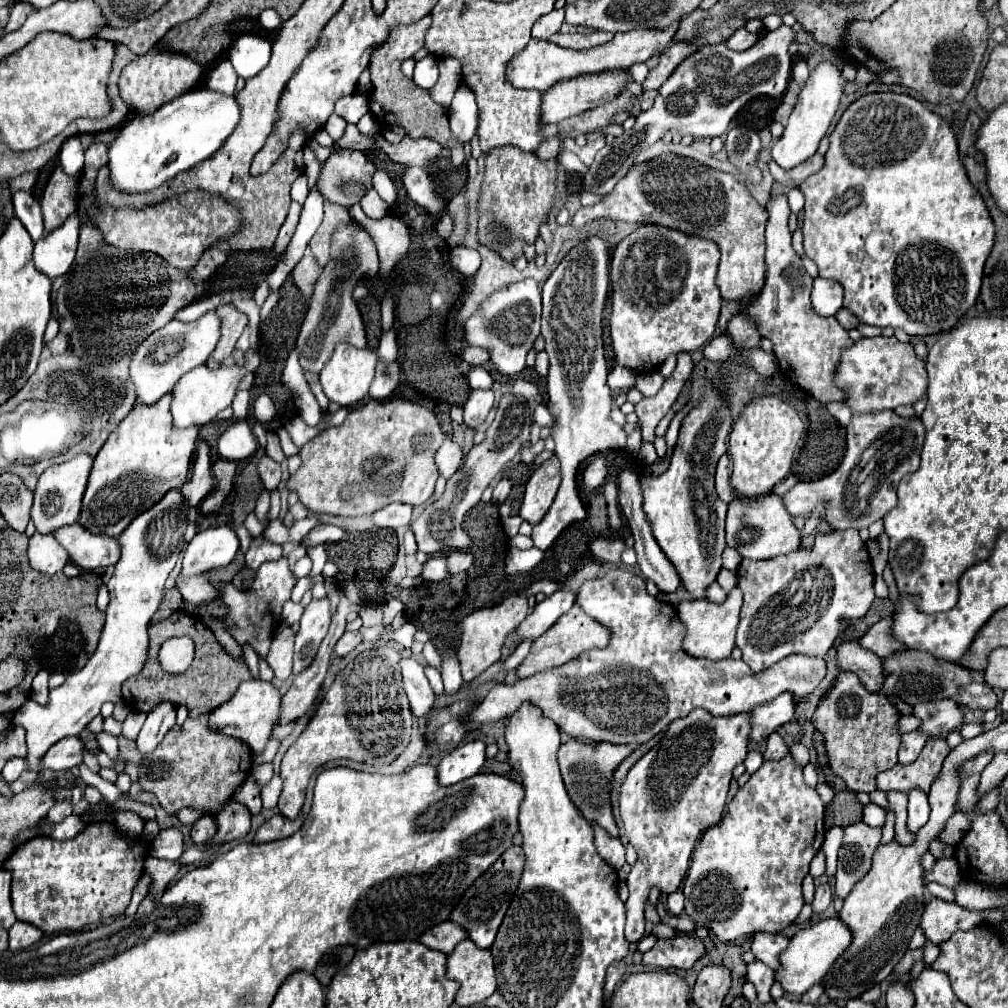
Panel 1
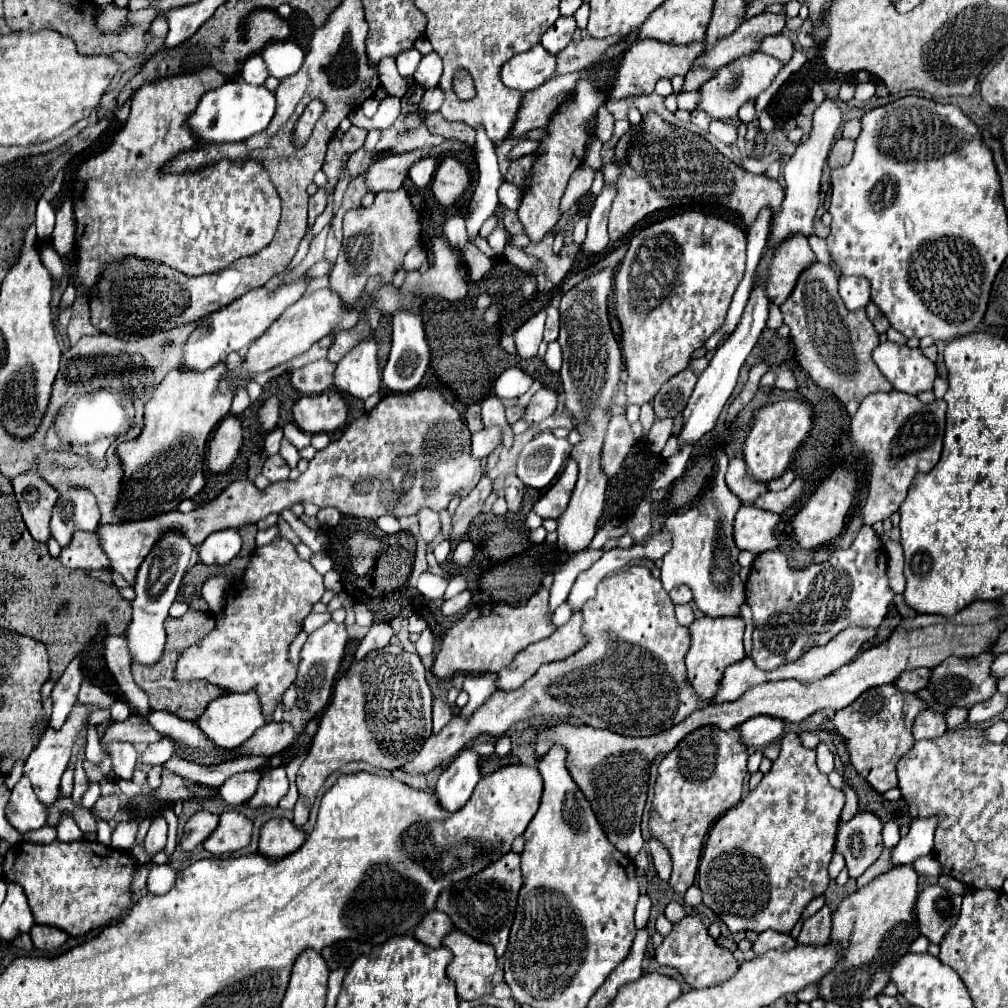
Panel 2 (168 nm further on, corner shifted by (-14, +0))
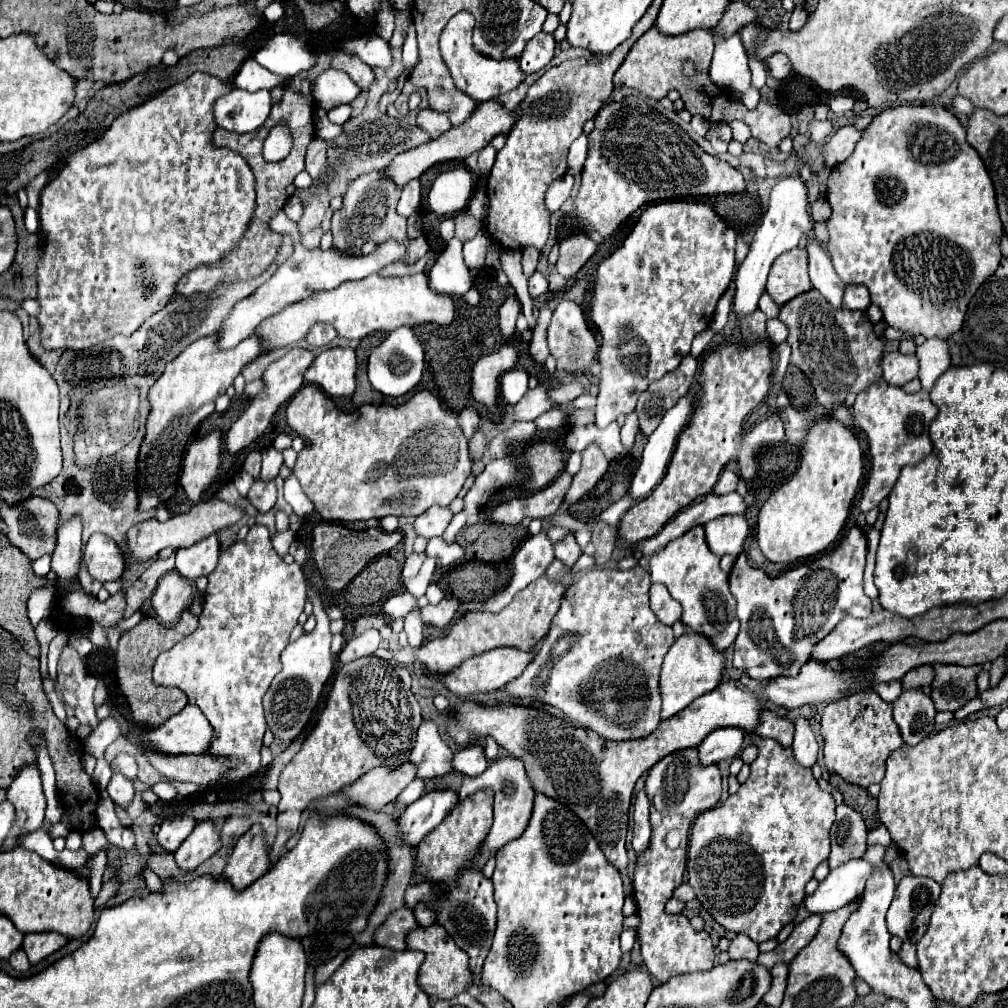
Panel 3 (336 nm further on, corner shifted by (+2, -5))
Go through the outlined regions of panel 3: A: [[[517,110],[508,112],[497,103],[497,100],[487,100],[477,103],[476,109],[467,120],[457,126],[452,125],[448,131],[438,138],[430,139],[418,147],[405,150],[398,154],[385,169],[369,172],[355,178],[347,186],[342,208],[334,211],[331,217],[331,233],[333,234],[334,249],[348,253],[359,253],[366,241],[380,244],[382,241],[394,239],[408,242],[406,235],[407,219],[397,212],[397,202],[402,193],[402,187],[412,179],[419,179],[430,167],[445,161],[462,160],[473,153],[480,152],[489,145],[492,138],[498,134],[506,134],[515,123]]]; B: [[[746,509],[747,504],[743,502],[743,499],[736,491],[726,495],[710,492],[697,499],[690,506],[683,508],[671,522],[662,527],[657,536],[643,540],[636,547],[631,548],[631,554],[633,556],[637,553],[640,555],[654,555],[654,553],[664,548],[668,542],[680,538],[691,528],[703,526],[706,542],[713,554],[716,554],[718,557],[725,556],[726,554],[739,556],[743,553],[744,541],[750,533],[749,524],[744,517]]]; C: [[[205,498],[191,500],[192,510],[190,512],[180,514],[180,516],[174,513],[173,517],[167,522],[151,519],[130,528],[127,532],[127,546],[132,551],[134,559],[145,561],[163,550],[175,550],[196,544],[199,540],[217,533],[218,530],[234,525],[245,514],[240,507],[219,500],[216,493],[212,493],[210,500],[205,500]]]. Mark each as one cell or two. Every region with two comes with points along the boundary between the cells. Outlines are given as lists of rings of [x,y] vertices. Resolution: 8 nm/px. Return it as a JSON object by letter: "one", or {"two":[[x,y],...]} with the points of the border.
{"A":{"two":[[385,169],[384,172],[401,187]]},"B":{"two":[[743,515],[741,513],[718,515],[702,525]]},"C":"one"}

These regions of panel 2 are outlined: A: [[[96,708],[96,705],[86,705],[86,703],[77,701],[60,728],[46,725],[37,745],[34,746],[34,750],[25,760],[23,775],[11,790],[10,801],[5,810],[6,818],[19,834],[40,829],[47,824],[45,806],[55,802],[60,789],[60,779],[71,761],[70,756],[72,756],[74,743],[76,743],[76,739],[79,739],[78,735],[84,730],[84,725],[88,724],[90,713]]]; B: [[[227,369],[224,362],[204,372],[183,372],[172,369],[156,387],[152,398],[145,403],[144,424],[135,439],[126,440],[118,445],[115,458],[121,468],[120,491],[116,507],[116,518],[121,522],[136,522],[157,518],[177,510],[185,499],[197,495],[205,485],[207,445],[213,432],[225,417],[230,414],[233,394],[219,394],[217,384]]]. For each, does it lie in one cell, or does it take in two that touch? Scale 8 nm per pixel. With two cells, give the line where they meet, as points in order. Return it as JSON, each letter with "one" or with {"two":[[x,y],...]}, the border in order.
{"A":{"two":[[23,774],[29,779],[36,797],[45,805]]},"B":"one"}

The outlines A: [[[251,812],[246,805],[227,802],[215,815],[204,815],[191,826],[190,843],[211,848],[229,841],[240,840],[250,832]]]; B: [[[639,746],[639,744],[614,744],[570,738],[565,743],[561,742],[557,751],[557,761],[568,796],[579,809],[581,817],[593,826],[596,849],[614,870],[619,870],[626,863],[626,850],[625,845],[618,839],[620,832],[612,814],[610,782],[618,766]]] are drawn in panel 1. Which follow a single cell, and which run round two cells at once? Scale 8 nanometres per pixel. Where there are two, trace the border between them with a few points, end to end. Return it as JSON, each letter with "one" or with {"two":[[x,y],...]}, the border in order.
{"A":{"two":[[214,815],[215,832],[206,846]]},"B":{"two":[[593,826],[597,825],[612,837],[617,838]]}}

